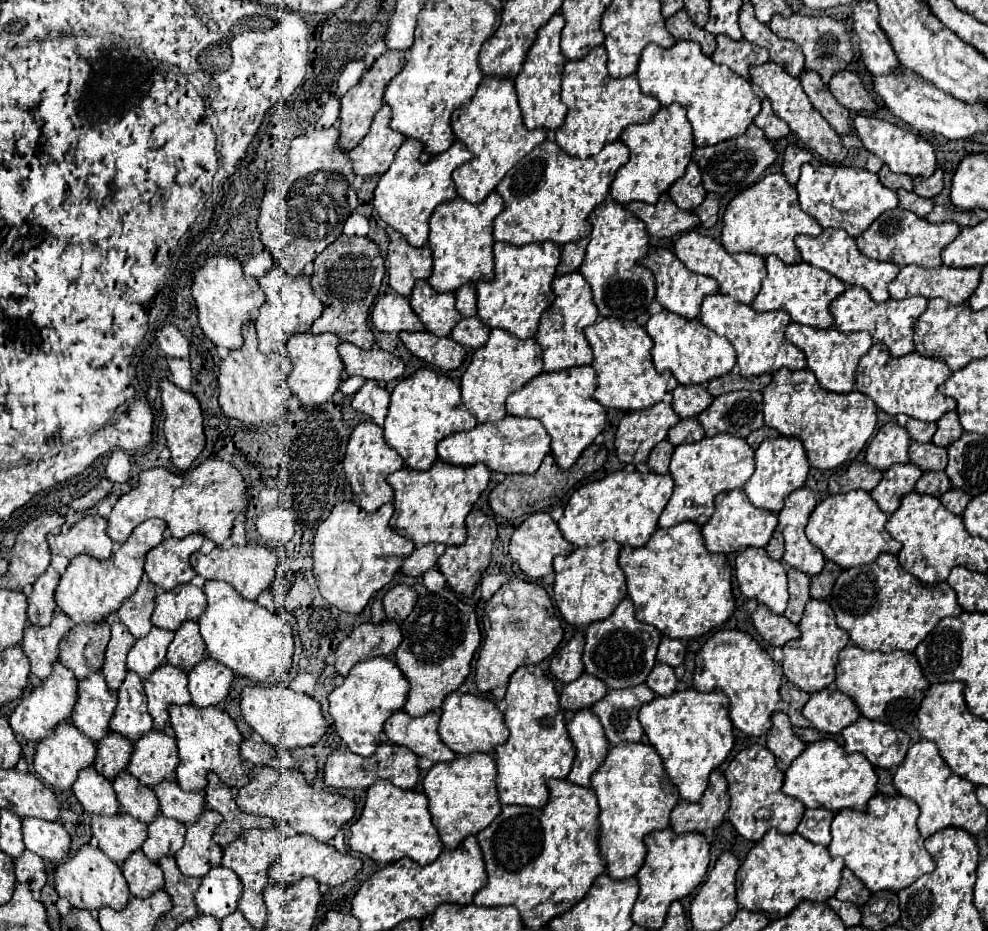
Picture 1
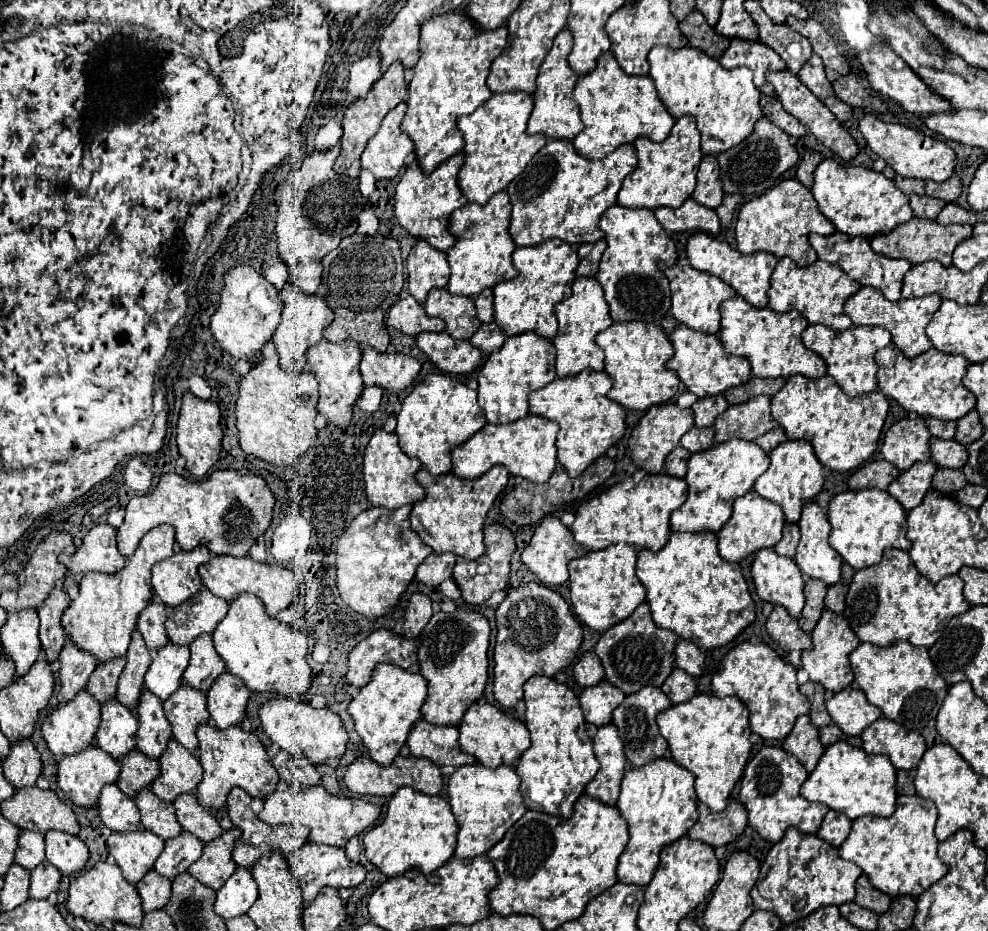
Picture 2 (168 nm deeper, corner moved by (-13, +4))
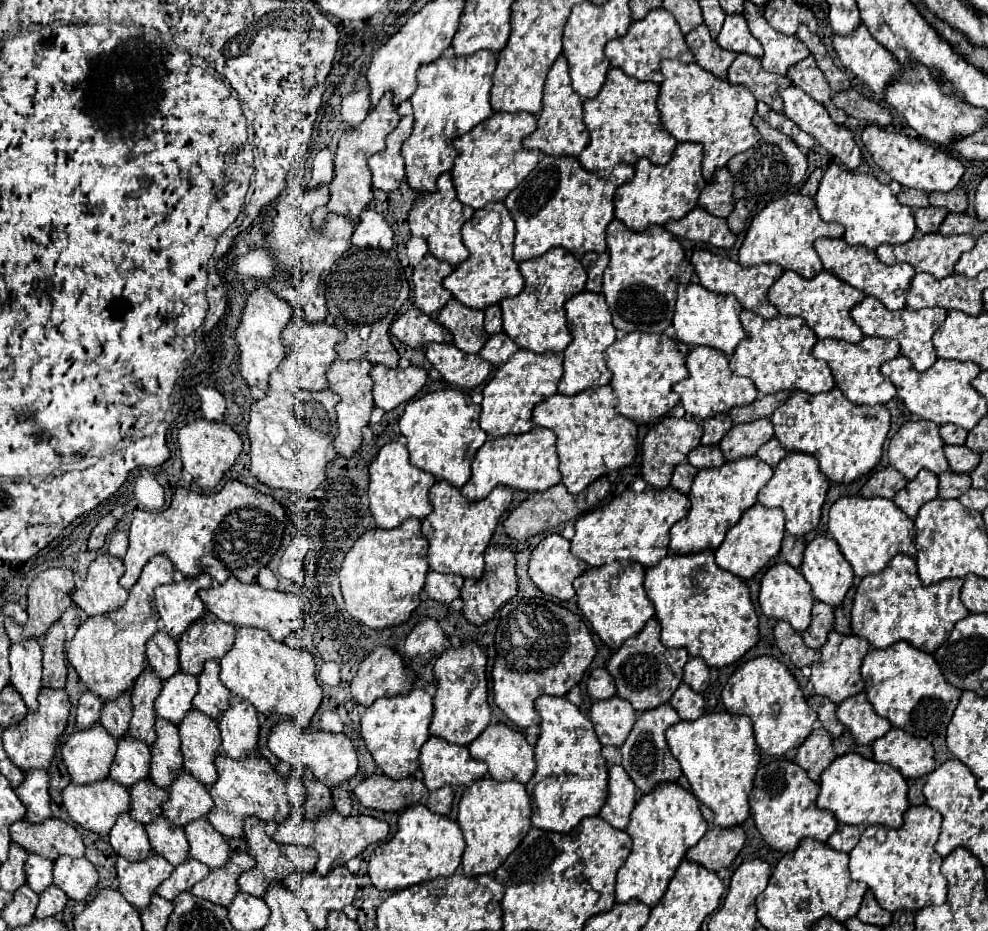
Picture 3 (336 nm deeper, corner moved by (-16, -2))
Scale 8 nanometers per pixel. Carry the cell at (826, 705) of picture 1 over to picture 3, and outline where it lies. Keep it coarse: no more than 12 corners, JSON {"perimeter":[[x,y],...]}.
{"perimeter":[[864,692],[838,704],[838,720],[858,744],[872,744],[892,728]]}

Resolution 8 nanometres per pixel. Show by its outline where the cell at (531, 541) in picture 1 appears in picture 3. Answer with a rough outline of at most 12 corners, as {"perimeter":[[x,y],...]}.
{"perimeter":[[548,534],[532,552],[528,576],[568,602],[586,562],[568,540]]}

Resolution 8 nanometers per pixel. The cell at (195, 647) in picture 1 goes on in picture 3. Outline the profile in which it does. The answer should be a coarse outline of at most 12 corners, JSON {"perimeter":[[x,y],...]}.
{"perimeter":[[218,662],[198,678],[192,704],[216,722],[228,710],[230,690]]}

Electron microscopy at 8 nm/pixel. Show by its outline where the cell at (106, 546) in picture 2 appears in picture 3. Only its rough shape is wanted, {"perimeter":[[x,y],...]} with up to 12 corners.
{"perimeter":[[98,556],[72,600],[88,616],[124,606],[124,564]]}

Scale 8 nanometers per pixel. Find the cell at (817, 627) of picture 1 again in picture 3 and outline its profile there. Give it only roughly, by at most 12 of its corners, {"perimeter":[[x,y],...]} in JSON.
{"perimeter":[[836,630],[812,664],[814,694],[840,704],[860,694],[870,644]]}

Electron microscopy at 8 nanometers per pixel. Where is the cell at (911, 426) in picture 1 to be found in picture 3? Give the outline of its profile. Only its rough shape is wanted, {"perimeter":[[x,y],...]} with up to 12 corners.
{"perimeter":[[952,424],[940,426],[946,444],[966,442],[968,432]]}

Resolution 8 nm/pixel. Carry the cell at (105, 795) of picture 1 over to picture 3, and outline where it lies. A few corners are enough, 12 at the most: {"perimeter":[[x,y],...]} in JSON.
{"perimeter":[[122,814],[110,832],[118,856],[130,862],[152,852],[144,826]]}

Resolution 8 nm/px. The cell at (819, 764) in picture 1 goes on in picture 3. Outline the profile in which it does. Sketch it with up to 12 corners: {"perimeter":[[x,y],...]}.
{"perimeter":[[838,756],[816,804],[852,826],[900,828],[904,776]]}

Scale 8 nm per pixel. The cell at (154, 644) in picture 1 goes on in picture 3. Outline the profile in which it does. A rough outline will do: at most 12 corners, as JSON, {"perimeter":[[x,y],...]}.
{"perimeter":[[176,672],[156,698],[156,714],[178,726],[192,710],[198,678]]}

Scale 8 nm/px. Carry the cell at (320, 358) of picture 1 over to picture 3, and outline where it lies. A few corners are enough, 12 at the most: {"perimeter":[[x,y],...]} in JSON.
{"perimeter":[[364,358],[328,368],[340,394],[334,448],[352,458],[374,410],[372,364]]}

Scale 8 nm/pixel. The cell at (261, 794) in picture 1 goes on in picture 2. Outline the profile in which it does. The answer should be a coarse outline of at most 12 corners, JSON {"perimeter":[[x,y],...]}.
{"perimeter":[[321,784],[265,796],[269,824],[307,826],[309,840],[343,848],[381,808]]}

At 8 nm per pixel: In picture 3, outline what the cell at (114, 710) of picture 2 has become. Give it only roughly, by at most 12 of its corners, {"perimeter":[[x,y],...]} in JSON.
{"perimeter":[[118,742],[110,778],[124,788],[150,776],[150,748]]}

